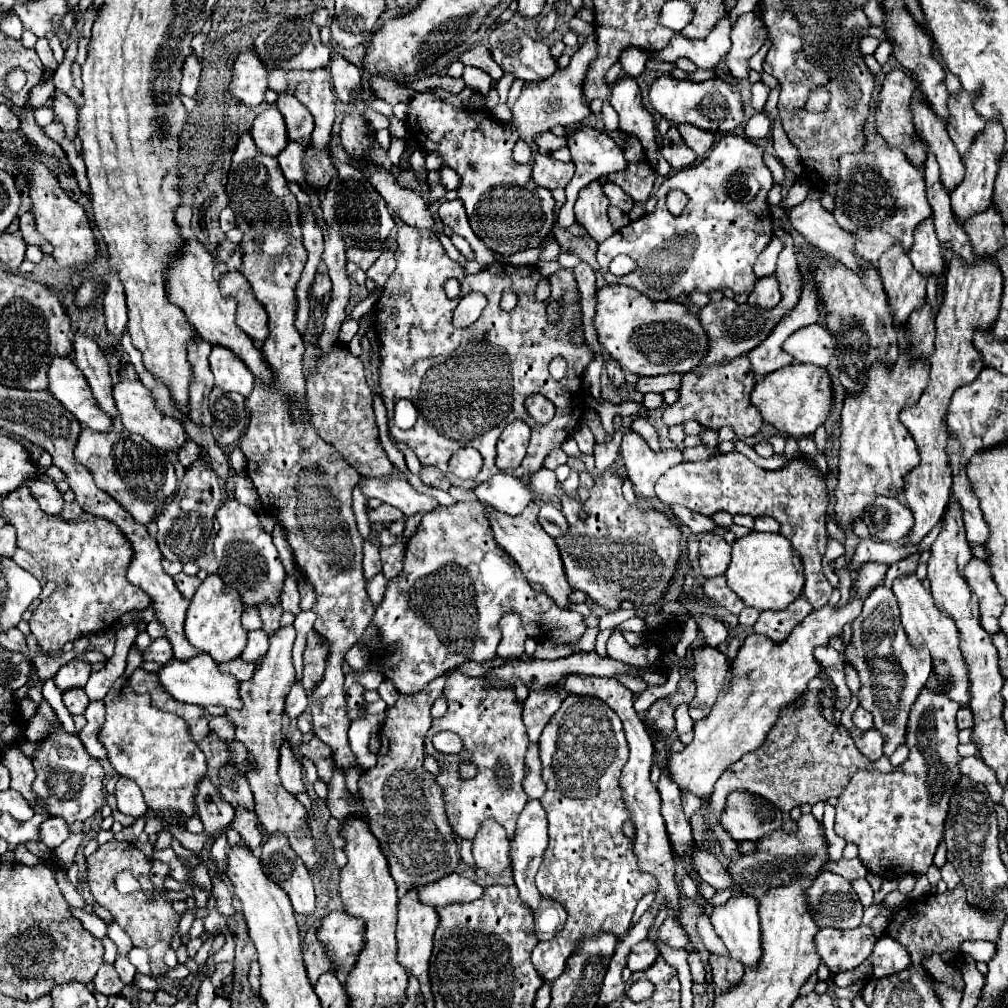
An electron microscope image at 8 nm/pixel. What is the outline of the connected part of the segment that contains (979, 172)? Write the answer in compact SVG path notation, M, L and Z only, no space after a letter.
M987 123L985 135L979 135L973 141L973 147L969 149L969 157L965 159L965 179L951 193L951 209L959 223L965 223L971 215L977 215L989 209L991 195L993 195L993 183L999 171L997 151L1001 151L1001 143L1005 143L1005 135L1001 135L1001 127L997 127L997 123Z

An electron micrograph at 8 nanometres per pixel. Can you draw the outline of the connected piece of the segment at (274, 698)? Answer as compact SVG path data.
M293 625L279 627L273 635L269 635L269 641L271 641L271 647L269 647L267 655L261 659L261 665L257 667L255 675L249 681L241 683L241 687L239 687L239 695L243 699L243 709L241 711L227 711L227 717L237 727L235 739L239 743L243 743L249 753L247 781L249 781L251 791L255 795L257 821L265 827L267 833L275 833L275 831L285 833L293 851L313 871L315 867L319 867L323 863L323 857L317 855L313 849L313 841L311 841L307 821L305 821L307 811L289 791L285 791L281 787L281 781L277 775L277 763L279 763L277 751L279 751L279 745L283 743L281 715L283 715L285 697L295 681L295 669L293 669L293 661L291 661L291 649L295 643L295 627Z

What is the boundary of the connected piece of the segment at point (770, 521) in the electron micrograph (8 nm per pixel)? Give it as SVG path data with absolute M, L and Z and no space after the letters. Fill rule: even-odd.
M757 517L755 519L755 531L761 531L761 533L777 533L779 531L779 523L773 517Z

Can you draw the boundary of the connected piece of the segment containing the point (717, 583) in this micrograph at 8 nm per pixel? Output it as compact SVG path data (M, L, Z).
M723 575L707 579L705 585L703 585L703 593L711 603L715 603L719 607L725 607L733 615L739 615L743 611L743 607L745 607L743 601L727 587L727 581L725 581Z

